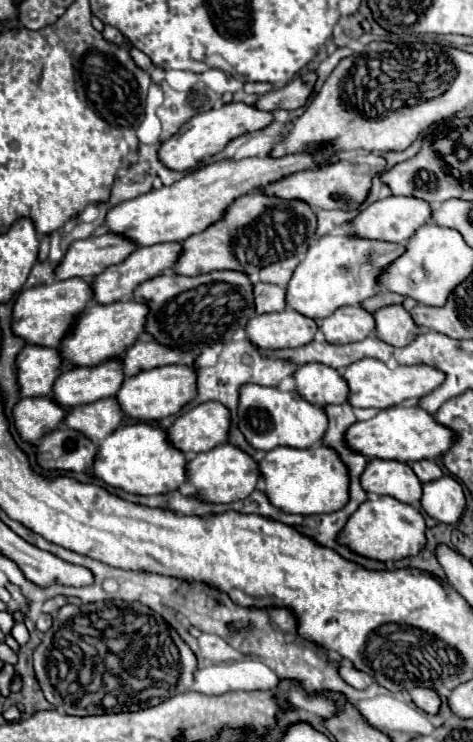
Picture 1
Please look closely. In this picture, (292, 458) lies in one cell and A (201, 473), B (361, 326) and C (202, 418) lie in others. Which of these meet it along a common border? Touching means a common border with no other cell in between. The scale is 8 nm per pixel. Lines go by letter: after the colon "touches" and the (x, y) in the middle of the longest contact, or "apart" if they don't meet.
A: touches (258, 471)
B: apart
C: apart

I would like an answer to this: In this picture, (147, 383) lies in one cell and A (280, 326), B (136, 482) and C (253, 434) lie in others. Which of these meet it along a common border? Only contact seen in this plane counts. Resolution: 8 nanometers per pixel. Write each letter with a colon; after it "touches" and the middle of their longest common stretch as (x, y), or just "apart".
A: apart
B: touches (144, 422)
C: apart

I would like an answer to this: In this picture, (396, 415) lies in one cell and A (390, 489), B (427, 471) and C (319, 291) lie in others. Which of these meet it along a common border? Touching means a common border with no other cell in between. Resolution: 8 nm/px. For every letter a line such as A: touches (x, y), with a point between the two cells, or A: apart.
A: touches (389, 459)
B: touches (422, 459)
C: apart

